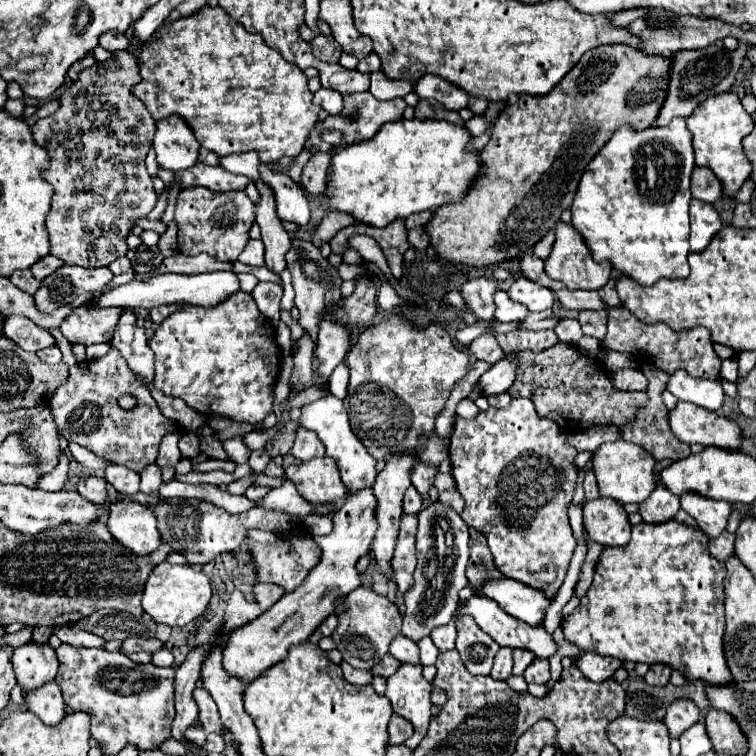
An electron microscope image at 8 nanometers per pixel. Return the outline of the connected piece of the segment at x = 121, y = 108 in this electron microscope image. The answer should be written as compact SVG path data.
M118 51L112 55L112 59L108 59L106 63L96 63L94 67L88 67L80 73L80 77L68 85L68 89L62 93L60 97L60 109L46 117L46 119L38 119L32 127L32 133L36 137L36 143L42 143L42 147L48 147L50 151L50 159L52 159L52 165L48 169L48 181L54 185L54 195L52 195L52 209L46 217L46 229L50 233L50 243L52 243L52 255L62 259L64 263L68 265L82 265L82 267L104 267L108 263L112 263L114 259L126 255L128 247L126 247L126 235L130 233L130 227L132 227L132 219L144 219L144 215L148 213L148 209L154 207L156 203L156 191L154 191L154 185L152 185L152 177L148 175L146 171L146 165L144 165L144 157L148 153L148 147L152 145L152 135L156 131L154 127L154 119L152 115L148 113L148 109L144 107L144 103L132 93L132 87L140 81L140 73L138 73L138 59L130 53L130 51Z

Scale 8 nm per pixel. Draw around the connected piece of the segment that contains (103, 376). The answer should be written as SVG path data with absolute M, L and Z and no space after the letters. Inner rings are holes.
M110 347L102 359L82 361L70 367L68 381L54 391L50 405L64 439L90 449L110 463L122 463L136 473L142 473L148 465L156 463L158 445L164 435L182 431L176 421L162 415L148 387L136 383L136 377L128 371L128 365L124 365L122 355L114 347ZM124 393L130 393L136 399L134 409L126 411L118 405L118 397Z

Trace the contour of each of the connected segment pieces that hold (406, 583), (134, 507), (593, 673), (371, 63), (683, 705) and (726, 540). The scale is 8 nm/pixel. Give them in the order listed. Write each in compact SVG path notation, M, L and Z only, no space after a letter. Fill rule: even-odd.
M404 513L400 521L400 531L396 539L396 549L394 549L394 581L400 591L406 591L412 585L412 571L416 567L416 551L414 551L414 535L418 527L418 517Z
M130 499L110 505L108 531L134 555L150 555L160 545L156 517L144 505Z
M580 653L580 657L576 659L576 667L584 673L584 677L596 683L610 679L620 665L620 659L608 659L596 653Z
M370 53L366 55L364 59L360 59L358 63L358 69L364 71L364 73L372 73L372 71L378 71L380 69L380 57L376 53Z
M676 699L670 703L664 723L670 731L670 737L680 737L688 727L692 727L700 717L700 709L690 699Z
M722 531L718 537L710 537L708 539L708 547L710 547L710 555L716 559L728 559L728 555L734 553L734 535L728 531Z

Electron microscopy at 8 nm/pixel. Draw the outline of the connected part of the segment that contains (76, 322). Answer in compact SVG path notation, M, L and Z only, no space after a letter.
M76 307L76 311L64 319L60 331L70 343L110 343L120 313L116 307L108 311L84 311L84 307Z

